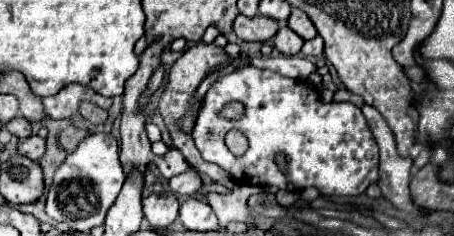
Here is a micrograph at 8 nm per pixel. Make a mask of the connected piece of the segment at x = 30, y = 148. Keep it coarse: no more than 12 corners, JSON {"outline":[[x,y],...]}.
{"outline":[[38,135],[18,143],[18,153],[38,161],[46,151],[46,143]]}

